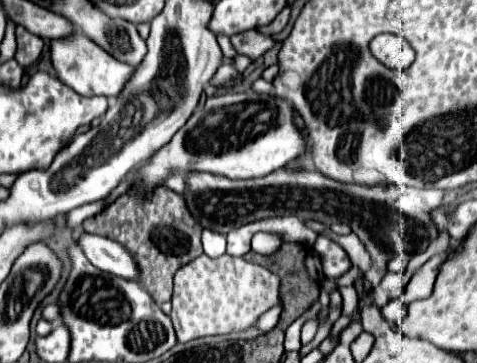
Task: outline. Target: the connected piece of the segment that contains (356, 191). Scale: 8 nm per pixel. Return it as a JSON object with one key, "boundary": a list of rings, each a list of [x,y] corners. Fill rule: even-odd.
{"boundary":[[[277,169],[265,177],[257,179],[225,179],[225,177],[213,177],[209,173],[193,173],[187,175],[187,191],[185,191],[185,201],[191,211],[191,215],[207,229],[217,231],[227,235],[231,229],[273,217],[273,215],[295,215],[299,219],[313,219],[323,225],[333,225],[333,223],[347,223],[353,233],[361,239],[365,245],[367,253],[371,255],[371,267],[365,273],[365,285],[369,289],[375,289],[383,275],[387,273],[387,261],[397,255],[397,253],[423,253],[427,245],[437,239],[437,227],[431,221],[431,213],[443,205],[443,191],[439,189],[401,189],[393,185],[375,185],[375,187],[363,187],[363,185],[347,185],[347,183],[337,183],[325,175],[319,175],[315,169],[305,169],[305,171],[285,171]]]}

